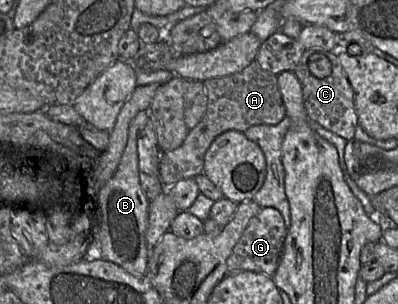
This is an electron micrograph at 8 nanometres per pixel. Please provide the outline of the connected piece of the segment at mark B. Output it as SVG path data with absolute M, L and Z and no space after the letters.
M149 110L140 111L131 121L127 144L114 175L98 193L98 253L91 257L112 262L136 277L145 277L151 251L146 241L150 201L139 179L137 141L140 130L149 119Z

